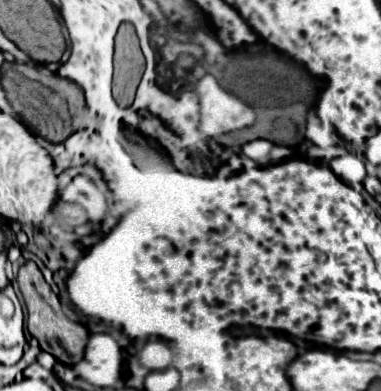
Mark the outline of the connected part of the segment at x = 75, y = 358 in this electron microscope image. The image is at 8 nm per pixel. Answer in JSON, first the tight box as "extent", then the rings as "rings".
{"extent":[18,262,90,366],"rings":[[[26,262],[20,272],[18,272],[18,286],[20,286],[20,292],[24,296],[24,302],[26,302],[26,310],[28,310],[28,320],[26,320],[26,328],[28,332],[38,340],[40,348],[48,354],[52,354],[58,362],[66,364],[66,366],[74,366],[78,364],[82,358],[84,358],[84,350],[86,350],[86,344],[88,344],[88,338],[90,338],[90,332],[78,324],[78,322],[72,322],[72,320],[66,320],[64,316],[60,316],[46,300],[44,296],[40,294],[40,286],[46,288],[46,284],[42,282],[42,276],[36,276],[40,274],[38,266],[34,262]]]}

